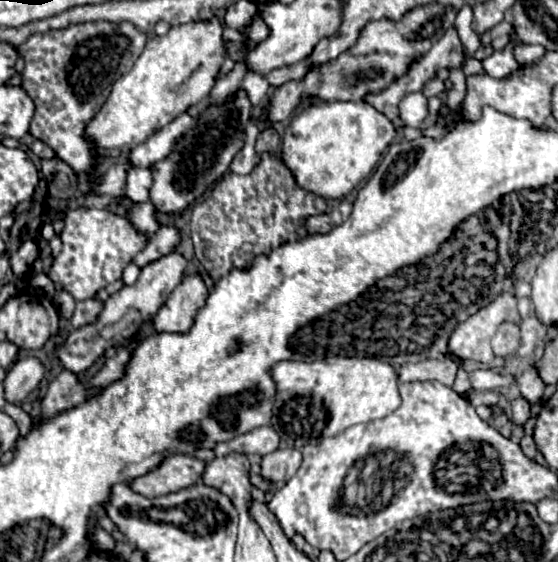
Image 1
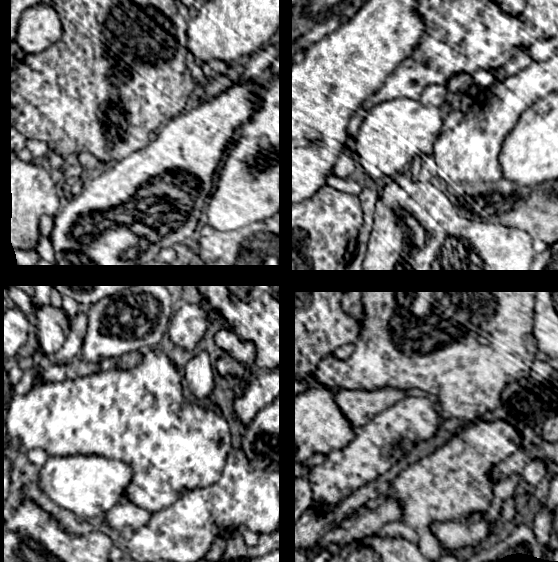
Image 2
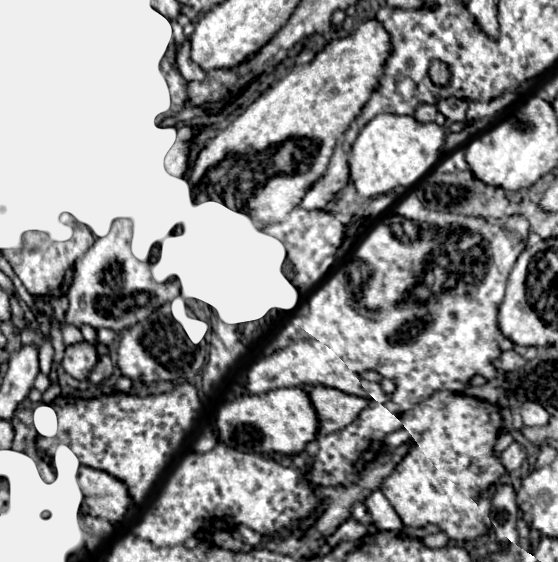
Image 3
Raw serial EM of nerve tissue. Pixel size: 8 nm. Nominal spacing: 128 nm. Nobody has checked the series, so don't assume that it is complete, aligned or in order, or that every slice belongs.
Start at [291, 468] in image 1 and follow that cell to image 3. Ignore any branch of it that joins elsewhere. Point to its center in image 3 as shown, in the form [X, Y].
[185, 493]

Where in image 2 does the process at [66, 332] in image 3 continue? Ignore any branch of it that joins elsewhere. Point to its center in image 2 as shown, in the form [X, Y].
[42, 293]

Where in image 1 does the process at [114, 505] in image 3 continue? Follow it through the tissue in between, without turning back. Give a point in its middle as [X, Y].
[180, 471]

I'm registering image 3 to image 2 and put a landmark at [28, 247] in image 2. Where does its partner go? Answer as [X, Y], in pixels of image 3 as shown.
[58, 289]

